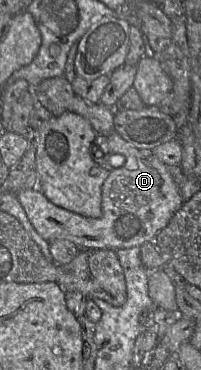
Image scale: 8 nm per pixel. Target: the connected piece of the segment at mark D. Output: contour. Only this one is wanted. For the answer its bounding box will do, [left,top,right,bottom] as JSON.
[17,131,184,250]

